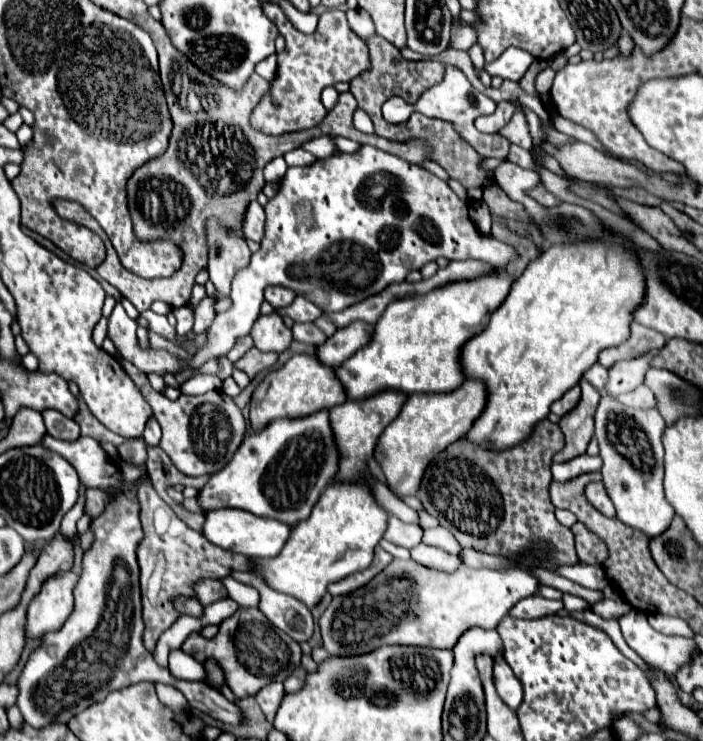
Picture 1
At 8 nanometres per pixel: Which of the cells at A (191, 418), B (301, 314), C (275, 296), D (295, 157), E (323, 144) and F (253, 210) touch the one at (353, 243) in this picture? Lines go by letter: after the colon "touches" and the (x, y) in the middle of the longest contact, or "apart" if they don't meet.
A: touches (134, 365)
B: touches (311, 302)
C: touches (279, 285)
D: touches (303, 165)
E: touches (327, 156)
F: touches (264, 224)

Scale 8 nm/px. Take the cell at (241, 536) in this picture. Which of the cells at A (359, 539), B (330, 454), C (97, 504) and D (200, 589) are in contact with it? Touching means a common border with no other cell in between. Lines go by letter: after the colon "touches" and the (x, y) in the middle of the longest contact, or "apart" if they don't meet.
A: touches (280, 549)
B: touches (251, 512)
C: apart
D: apart

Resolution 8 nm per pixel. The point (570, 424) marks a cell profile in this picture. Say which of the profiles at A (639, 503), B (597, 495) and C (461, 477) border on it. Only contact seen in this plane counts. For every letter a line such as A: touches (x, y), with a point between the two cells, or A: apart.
A: touches (594, 415)
B: apart
C: touches (564, 441)

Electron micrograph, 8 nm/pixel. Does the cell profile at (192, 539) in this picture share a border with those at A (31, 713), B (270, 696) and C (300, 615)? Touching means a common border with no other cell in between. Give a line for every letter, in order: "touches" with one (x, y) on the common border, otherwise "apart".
A: touches (139, 569)
B: apart
C: touches (237, 570)

